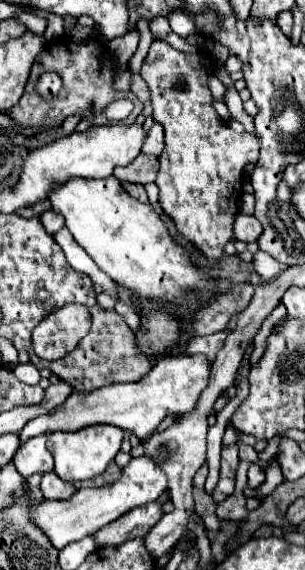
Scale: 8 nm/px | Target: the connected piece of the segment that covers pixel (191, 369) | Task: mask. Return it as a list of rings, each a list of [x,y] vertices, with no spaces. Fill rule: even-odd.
[[[173,355],[153,365],[153,369],[135,383],[113,383],[91,393],[71,393],[65,403],[53,411],[33,419],[23,427],[21,441],[33,435],[49,435],[53,431],[75,431],[95,423],[109,423],[123,431],[133,431],[139,439],[153,433],[155,427],[169,415],[187,415],[195,409],[199,395],[207,387],[211,363],[205,355]]]

